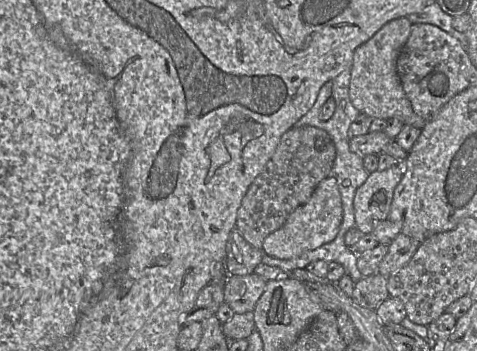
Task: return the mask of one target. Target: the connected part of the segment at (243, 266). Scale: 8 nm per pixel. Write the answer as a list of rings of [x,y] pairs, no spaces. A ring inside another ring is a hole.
[[[234,228],[226,245],[228,277],[253,274],[255,268],[262,263],[262,251],[251,246]]]

